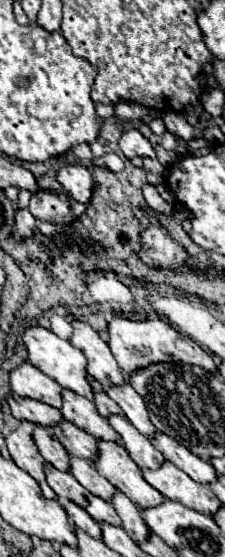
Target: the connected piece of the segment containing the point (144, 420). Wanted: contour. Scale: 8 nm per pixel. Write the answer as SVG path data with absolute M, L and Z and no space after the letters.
M124 382L122 386L110 386L110 388L106 388L106 394L122 408L124 416L138 428L140 434L144 434L144 436L148 436L148 438L154 436L156 428L152 426L152 422L150 422L150 418L148 418L146 404L144 404L144 400L134 392L134 388L132 388L128 382Z

